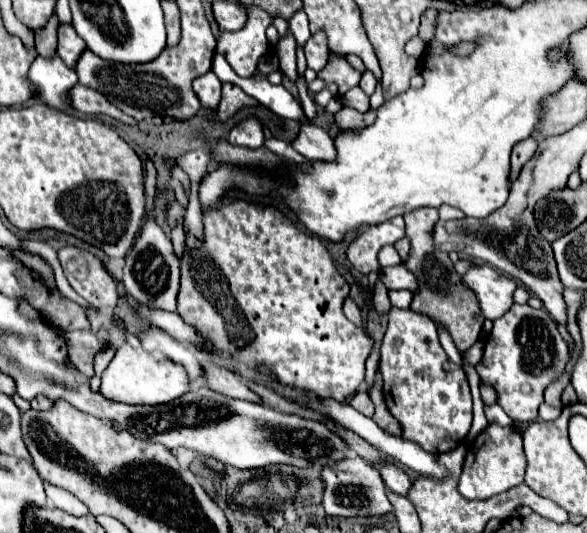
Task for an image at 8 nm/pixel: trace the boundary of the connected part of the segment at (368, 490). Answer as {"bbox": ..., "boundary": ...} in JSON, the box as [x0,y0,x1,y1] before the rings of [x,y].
{"bbox":[321,458,393,516],"boundary":[[[347,458],[339,460],[331,466],[325,466],[321,472],[323,484],[325,484],[325,494],[323,494],[323,508],[329,516],[385,516],[393,512],[393,506],[387,498],[387,488],[385,482],[381,480],[381,474],[367,464],[363,458]]]}

